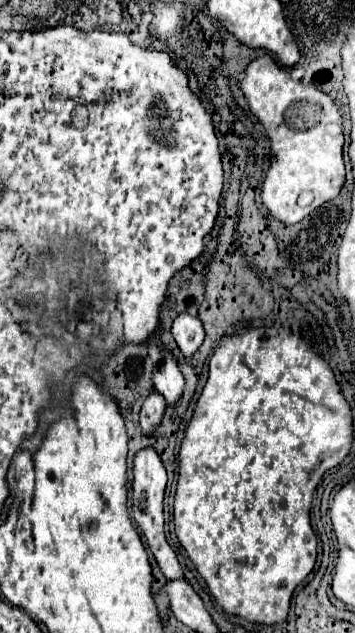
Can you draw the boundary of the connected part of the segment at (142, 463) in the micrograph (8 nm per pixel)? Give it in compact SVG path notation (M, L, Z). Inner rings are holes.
M152 447L142 449L134 459L134 483L132 483L132 517L140 525L140 529L146 535L148 547L154 553L162 573L166 579L182 579L182 567L176 559L176 553L170 549L166 535L164 535L164 487L166 487L166 469L158 457L158 453Z

